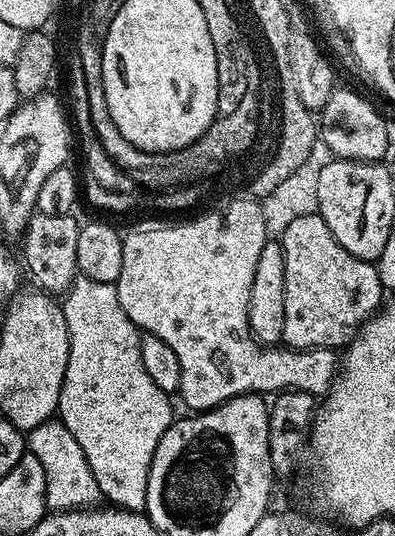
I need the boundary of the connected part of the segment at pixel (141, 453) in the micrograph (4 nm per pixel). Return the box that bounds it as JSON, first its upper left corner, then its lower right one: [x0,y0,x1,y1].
[57,275,173,512]

